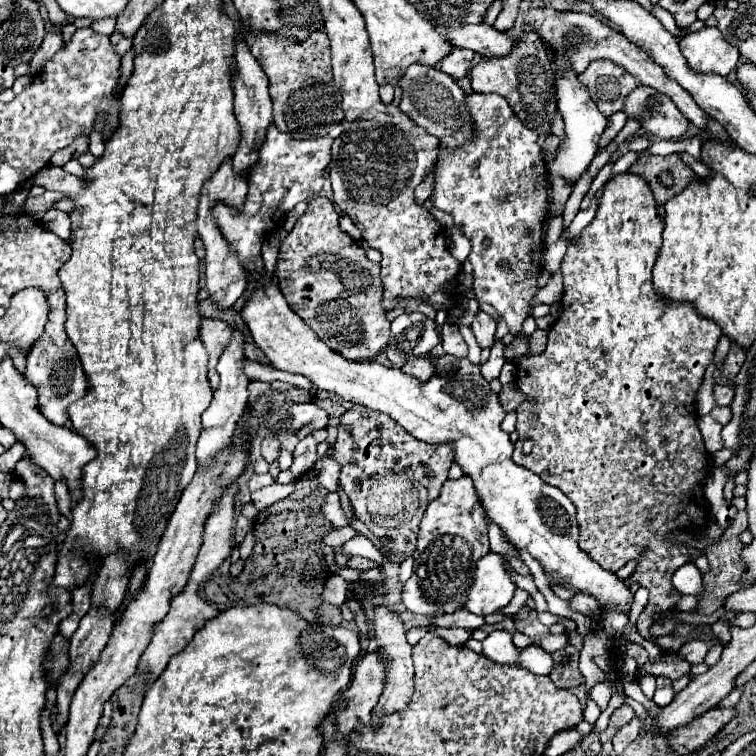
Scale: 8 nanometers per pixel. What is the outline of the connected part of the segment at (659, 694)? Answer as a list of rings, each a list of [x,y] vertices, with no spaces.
[[[659,676],[657,678],[657,690],[655,690],[655,698],[653,702],[659,704],[661,708],[671,704],[671,700],[675,698],[675,692],[673,692],[673,686],[671,686],[671,680],[665,678],[665,676]]]

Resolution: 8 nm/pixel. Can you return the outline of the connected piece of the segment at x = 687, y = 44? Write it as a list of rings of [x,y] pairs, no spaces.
[[[703,26],[687,34],[681,42],[681,52],[695,72],[715,72],[727,76],[737,68],[739,50],[729,44],[717,28]]]

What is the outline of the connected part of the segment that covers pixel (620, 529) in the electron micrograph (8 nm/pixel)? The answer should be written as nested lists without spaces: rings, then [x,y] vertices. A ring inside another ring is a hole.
[[[631,172],[619,174],[613,180],[609,180],[603,188],[603,196],[601,196],[601,204],[597,210],[595,220],[579,234],[579,238],[573,238],[573,242],[567,248],[567,254],[563,258],[561,270],[563,270],[563,278],[565,278],[565,292],[563,292],[563,300],[561,300],[561,316],[559,320],[551,326],[549,330],[549,342],[547,342],[547,350],[539,356],[531,356],[529,354],[529,336],[517,334],[513,338],[513,342],[505,348],[505,360],[513,362],[519,370],[517,370],[517,388],[521,394],[525,396],[533,396],[535,402],[523,402],[517,408],[517,434],[519,440],[515,444],[515,452],[513,452],[513,460],[515,464],[535,472],[543,482],[559,488],[577,508],[577,518],[579,518],[579,548],[583,548],[583,552],[587,552],[601,568],[607,568],[609,572],[617,572],[619,568],[623,568],[629,560],[637,560],[637,566],[633,570],[633,574],[627,578],[627,586],[631,584],[639,584],[643,588],[649,590],[649,606],[655,610],[643,610],[643,614],[637,620],[637,628],[639,634],[645,640],[655,642],[655,636],[649,632],[651,624],[655,622],[655,612],[671,612],[675,610],[681,592],[677,592],[677,588],[671,584],[671,576],[675,574],[677,568],[681,568],[687,562],[695,562],[703,552],[697,548],[691,548],[683,542],[671,540],[669,534],[671,532],[699,532],[699,528],[705,528],[709,522],[709,506],[703,500],[703,484],[707,482],[707,476],[711,474],[713,466],[711,464],[711,454],[705,450],[699,426],[697,426],[697,408],[695,408],[695,396],[697,390],[703,382],[703,374],[707,370],[707,366],[713,362],[715,356],[715,348],[717,342],[721,338],[721,330],[713,320],[701,318],[697,314],[697,310],[691,304],[667,304],[661,302],[657,298],[657,294],[653,292],[653,280],[651,280],[651,272],[655,266],[655,256],[659,256],[659,240],[661,240],[661,232],[663,232],[663,222],[657,214],[657,206],[655,206],[655,198],[653,192],[649,188],[649,184]],[[529,414],[535,418],[535,422],[529,420]],[[531,440],[533,444],[533,452],[529,456],[523,454],[523,442]]]

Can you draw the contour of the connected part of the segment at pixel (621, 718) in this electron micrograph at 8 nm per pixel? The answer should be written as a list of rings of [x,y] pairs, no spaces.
[[[621,706],[621,708],[617,708],[615,712],[613,712],[613,716],[611,716],[611,728],[621,728],[621,726],[625,726],[625,724],[629,724],[631,720],[633,720],[633,716],[635,716],[635,712],[633,712],[633,708],[631,706]]]

